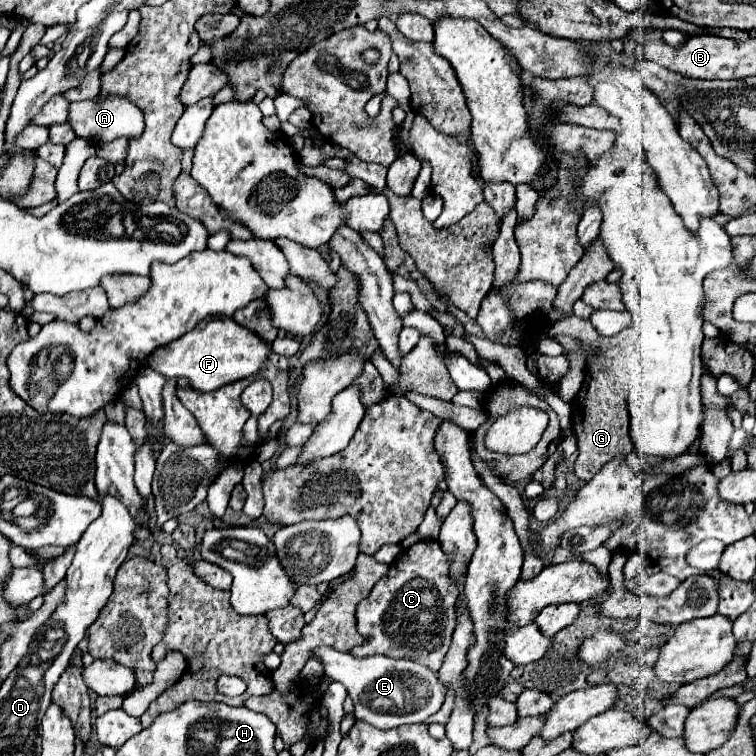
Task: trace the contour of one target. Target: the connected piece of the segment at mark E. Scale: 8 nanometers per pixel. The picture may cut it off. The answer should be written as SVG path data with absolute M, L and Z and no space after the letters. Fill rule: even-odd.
M316 647L312 657L322 661L324 675L342 683L354 703L354 717L362 719L378 729L394 729L406 723L422 723L434 715L444 703L444 687L436 679L434 671L408 659L390 657L364 657L356 659L350 653L340 653L332 647Z

